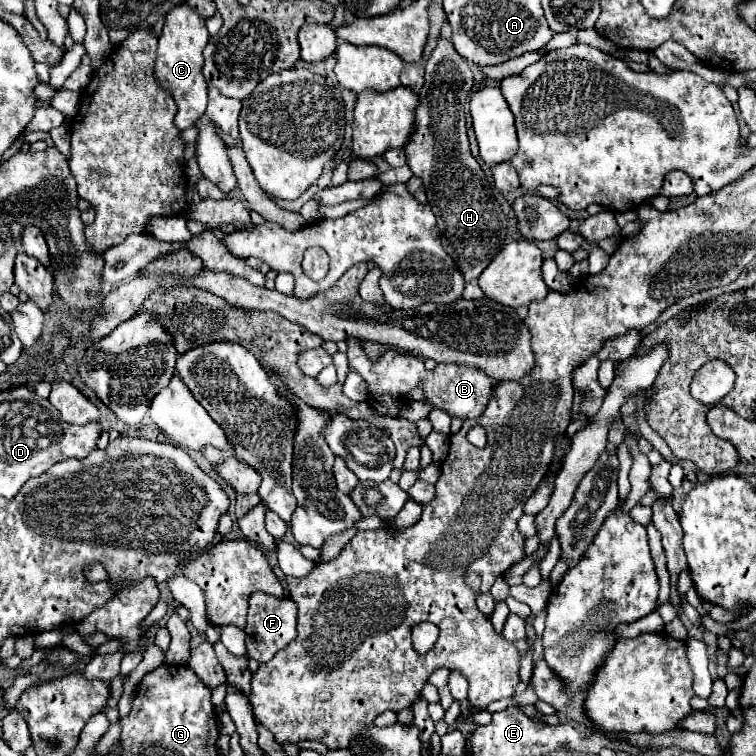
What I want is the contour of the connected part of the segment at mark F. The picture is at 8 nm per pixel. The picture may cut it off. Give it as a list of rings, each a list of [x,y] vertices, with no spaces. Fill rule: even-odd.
[[[254,592],[250,596],[248,626],[246,626],[248,658],[254,658],[258,662],[268,662],[278,650],[290,644],[296,638],[296,614],[298,608],[290,598],[276,598],[268,596],[266,592]]]

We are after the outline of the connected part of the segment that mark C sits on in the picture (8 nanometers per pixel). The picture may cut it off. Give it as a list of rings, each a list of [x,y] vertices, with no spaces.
[[[180,4],[168,12],[164,20],[162,36],[158,38],[158,58],[156,58],[156,78],[158,82],[170,90],[178,112],[174,116],[176,128],[184,130],[190,128],[206,110],[206,80],[202,74],[202,50],[208,44],[208,30],[206,20],[194,12],[188,4]]]

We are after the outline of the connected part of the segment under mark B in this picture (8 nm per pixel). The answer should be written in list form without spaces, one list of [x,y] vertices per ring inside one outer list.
[[[348,336],[348,364],[354,372],[358,372],[366,384],[370,394],[382,396],[382,394],[390,394],[396,400],[404,400],[410,396],[410,392],[414,388],[420,388],[424,392],[424,402],[432,404],[434,408],[446,410],[450,416],[458,416],[462,420],[466,418],[476,418],[480,416],[480,412],[486,410],[486,404],[490,400],[492,394],[492,386],[494,382],[484,376],[484,372],[480,372],[478,368],[468,368],[466,364],[438,364],[434,370],[426,370],[424,362],[418,356],[400,356],[400,352],[384,352],[384,356],[380,356],[380,360],[376,360],[376,364],[372,364],[372,360],[368,360],[368,356],[364,356],[360,344],[356,344],[358,338]]]

